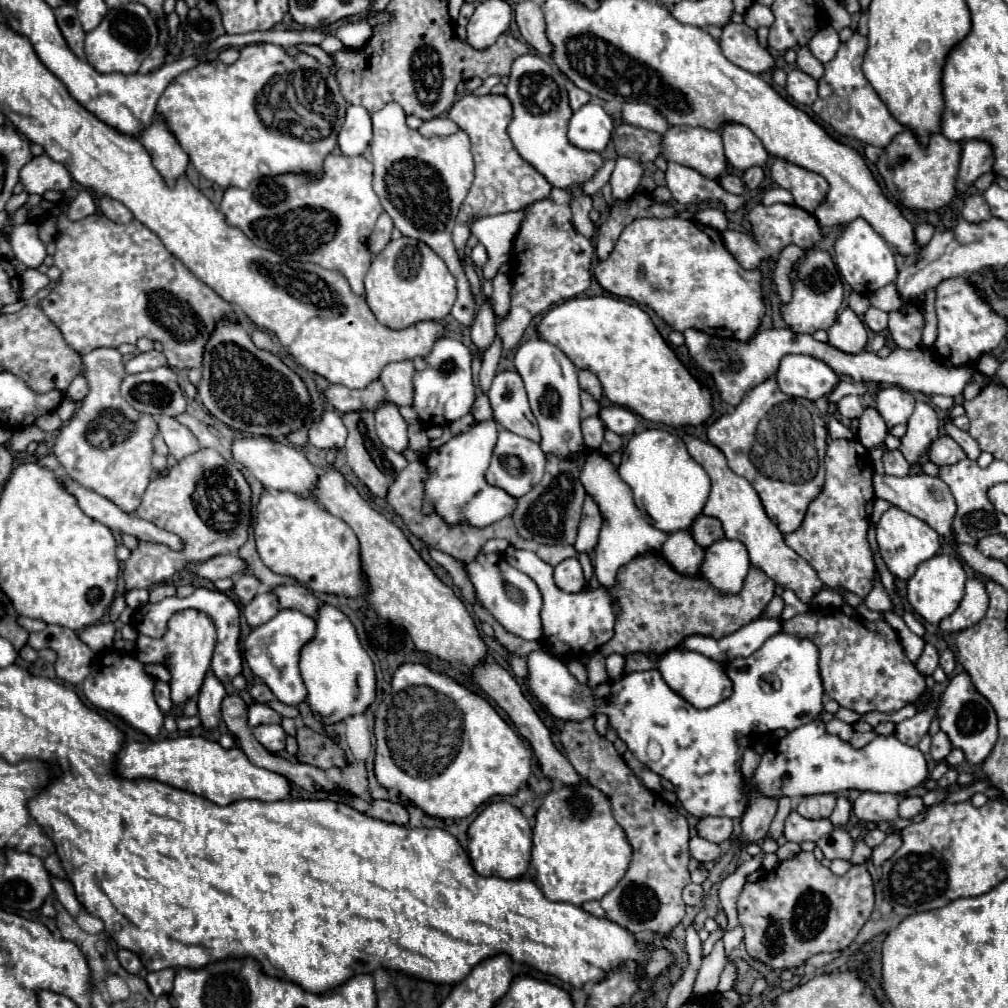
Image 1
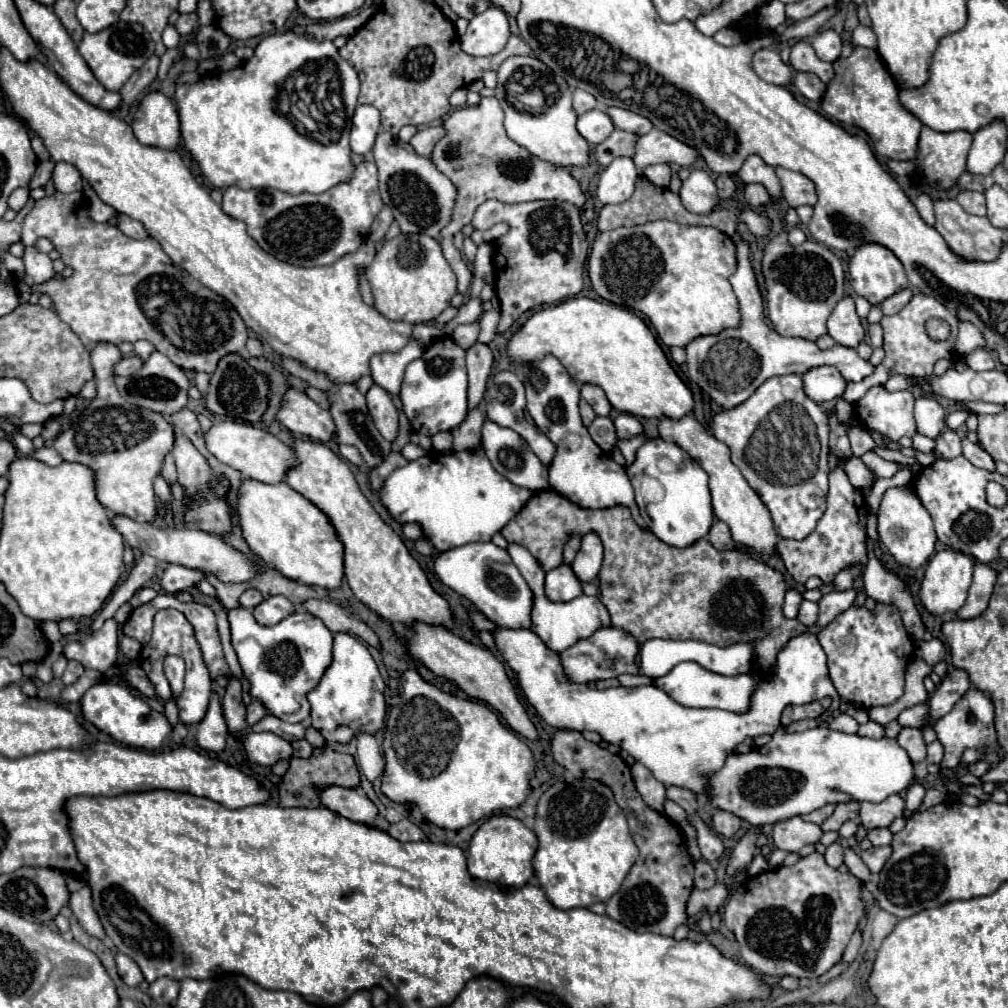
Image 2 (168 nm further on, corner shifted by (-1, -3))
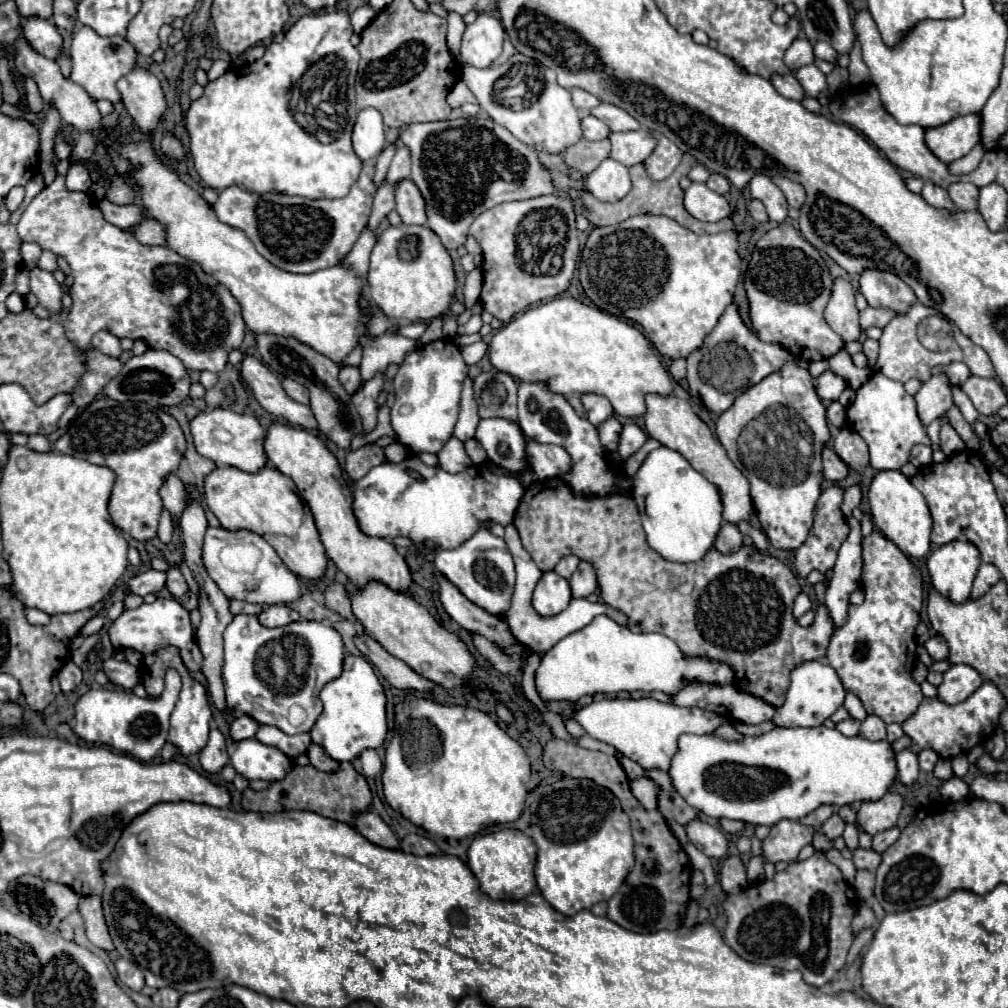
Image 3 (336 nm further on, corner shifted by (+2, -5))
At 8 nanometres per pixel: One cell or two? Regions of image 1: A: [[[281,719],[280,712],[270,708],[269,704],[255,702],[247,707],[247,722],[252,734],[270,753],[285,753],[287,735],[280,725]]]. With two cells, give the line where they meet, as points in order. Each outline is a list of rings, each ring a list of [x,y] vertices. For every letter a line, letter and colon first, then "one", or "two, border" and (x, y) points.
A: two, border (279, 724), (263, 723), (252, 728)

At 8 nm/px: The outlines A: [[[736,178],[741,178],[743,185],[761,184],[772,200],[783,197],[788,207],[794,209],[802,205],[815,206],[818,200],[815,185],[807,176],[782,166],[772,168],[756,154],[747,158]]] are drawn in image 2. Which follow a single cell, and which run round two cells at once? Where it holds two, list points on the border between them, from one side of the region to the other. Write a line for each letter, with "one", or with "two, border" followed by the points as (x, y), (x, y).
A: two, border (774, 168), (781, 186), (782, 196)

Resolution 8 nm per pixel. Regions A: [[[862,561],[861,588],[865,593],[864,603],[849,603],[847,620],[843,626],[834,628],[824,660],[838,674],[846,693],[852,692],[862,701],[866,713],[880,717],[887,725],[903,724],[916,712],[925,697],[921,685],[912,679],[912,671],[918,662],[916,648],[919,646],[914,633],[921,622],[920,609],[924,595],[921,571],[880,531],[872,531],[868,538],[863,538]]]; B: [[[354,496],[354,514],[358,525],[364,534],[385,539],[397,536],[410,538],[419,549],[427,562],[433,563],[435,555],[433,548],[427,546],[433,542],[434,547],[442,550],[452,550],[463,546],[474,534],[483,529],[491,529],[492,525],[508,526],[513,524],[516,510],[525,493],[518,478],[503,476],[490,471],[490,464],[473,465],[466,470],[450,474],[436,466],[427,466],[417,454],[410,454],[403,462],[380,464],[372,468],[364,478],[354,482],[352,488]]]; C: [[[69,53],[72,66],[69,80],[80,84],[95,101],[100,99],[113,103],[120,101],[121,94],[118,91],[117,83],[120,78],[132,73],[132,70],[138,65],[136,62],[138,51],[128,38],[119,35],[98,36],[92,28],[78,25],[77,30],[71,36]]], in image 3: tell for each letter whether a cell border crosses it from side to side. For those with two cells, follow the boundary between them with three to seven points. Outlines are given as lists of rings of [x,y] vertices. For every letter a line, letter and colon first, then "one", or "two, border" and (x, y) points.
A: one
B: one
C: one

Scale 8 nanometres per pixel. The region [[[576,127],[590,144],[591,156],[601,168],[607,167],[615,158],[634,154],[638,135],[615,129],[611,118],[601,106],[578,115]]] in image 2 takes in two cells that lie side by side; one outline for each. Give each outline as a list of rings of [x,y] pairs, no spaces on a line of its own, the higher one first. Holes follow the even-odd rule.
[[[601,106],[578,115],[576,127],[579,134],[587,140],[591,148],[604,142],[616,130],[611,118],[607,116]]]
[[[616,129],[604,142],[591,148],[591,156],[601,168],[607,167],[615,158],[633,156],[637,138],[636,134]]]

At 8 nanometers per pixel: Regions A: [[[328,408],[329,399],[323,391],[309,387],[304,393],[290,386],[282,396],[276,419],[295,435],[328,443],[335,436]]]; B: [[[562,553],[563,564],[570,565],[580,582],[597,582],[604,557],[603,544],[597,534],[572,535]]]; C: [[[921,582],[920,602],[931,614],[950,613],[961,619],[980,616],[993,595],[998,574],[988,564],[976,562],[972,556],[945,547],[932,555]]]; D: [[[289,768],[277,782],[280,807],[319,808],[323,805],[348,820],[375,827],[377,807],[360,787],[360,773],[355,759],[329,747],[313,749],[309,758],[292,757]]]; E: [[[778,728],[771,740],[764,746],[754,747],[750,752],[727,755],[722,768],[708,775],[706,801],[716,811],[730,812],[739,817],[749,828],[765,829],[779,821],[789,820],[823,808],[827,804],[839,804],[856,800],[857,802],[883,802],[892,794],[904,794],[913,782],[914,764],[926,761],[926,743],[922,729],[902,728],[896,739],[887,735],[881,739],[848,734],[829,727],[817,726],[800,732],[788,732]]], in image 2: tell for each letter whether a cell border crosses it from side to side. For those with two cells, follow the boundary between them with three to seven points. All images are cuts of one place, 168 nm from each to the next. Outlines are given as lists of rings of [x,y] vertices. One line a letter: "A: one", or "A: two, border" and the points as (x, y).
A: two, border (304, 394), (321, 407), (327, 409)
B: two, border (582, 537), (575, 557), (569, 564)
C: two, border (976, 562), (973, 566), (966, 599), (955, 614)
D: two, border (359, 787), (351, 788), (338, 785), (326, 787), (319, 795), (322, 804)
E: two, border (896, 738), (896, 742), (906, 753), (913, 765)

